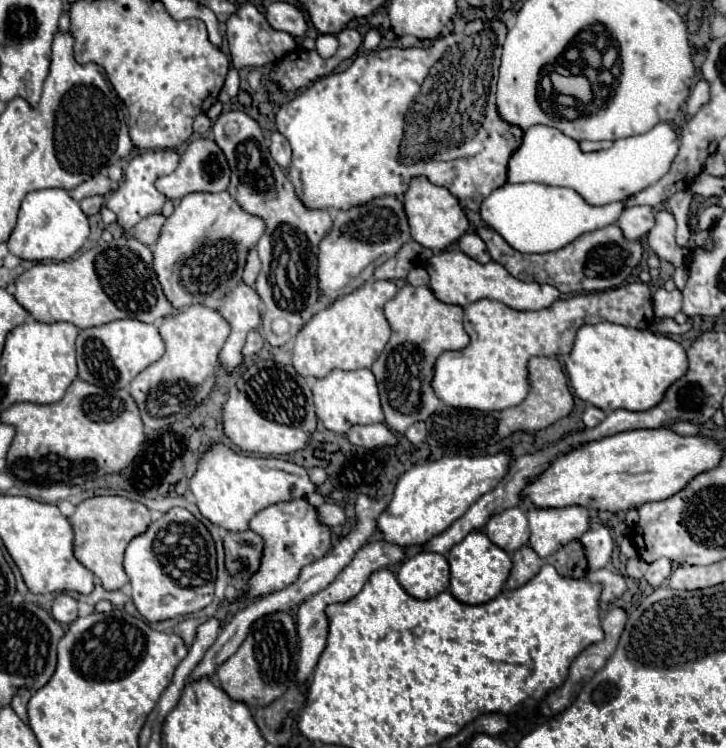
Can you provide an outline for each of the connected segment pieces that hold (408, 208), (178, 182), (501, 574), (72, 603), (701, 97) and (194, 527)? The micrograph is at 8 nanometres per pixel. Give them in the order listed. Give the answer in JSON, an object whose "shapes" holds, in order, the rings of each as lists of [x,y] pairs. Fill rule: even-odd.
{"shapes":[[[[414,177],[408,191],[402,197],[404,213],[408,217],[412,239],[420,245],[432,249],[438,253],[440,249],[446,249],[450,243],[458,241],[468,231],[468,219],[458,203],[458,199],[446,189],[430,183],[426,177]]],[[[200,137],[200,139],[190,141],[190,145],[182,151],[176,171],[156,179],[156,189],[170,199],[182,199],[188,193],[220,193],[220,191],[226,191],[228,183],[230,183],[230,167],[228,167],[228,161],[226,161],[222,149],[216,145],[214,139]]],[[[472,531],[466,535],[464,541],[454,545],[448,553],[448,563],[450,563],[450,593],[468,605],[480,605],[496,595],[500,595],[510,569],[512,569],[512,559],[510,555],[494,545],[482,531]]],[[[58,593],[54,597],[54,603],[52,603],[52,617],[58,621],[58,623],[72,623],[76,617],[78,617],[78,603],[76,599],[72,599],[68,593]]],[[[700,79],[696,85],[694,85],[694,89],[692,89],[692,93],[690,93],[690,97],[688,97],[688,101],[686,101],[686,109],[688,109],[688,115],[694,115],[702,105],[706,105],[710,101],[710,87],[708,87],[708,83],[704,81],[704,79]]],[[[172,507],[128,543],[124,571],[130,577],[132,601],[144,619],[154,623],[186,617],[212,603],[216,581],[214,539],[188,509]]]]}

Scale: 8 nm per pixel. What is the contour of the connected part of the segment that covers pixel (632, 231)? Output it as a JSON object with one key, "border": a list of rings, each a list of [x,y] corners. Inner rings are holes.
{"border":[[[650,205],[630,207],[622,213],[622,217],[618,219],[618,225],[624,229],[624,235],[628,239],[638,241],[638,239],[644,239],[648,231],[654,227],[654,215],[656,215],[656,209]]]}

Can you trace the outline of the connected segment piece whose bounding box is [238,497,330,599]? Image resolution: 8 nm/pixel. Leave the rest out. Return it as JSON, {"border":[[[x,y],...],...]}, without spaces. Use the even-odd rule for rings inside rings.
{"border":[[[306,497],[264,507],[250,519],[248,527],[264,539],[264,549],[258,571],[248,579],[248,587],[242,595],[238,595],[238,599],[260,599],[292,585],[298,579],[302,567],[318,561],[330,549],[330,527],[320,523],[316,507],[312,507]]]}

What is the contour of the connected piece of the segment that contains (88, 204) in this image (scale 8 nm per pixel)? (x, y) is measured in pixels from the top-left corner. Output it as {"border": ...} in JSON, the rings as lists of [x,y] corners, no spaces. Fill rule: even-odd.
{"border":[[[92,196],[88,199],[82,199],[80,201],[80,207],[86,215],[96,215],[100,211],[100,207],[103,207],[105,203],[105,198],[103,196]]]}

